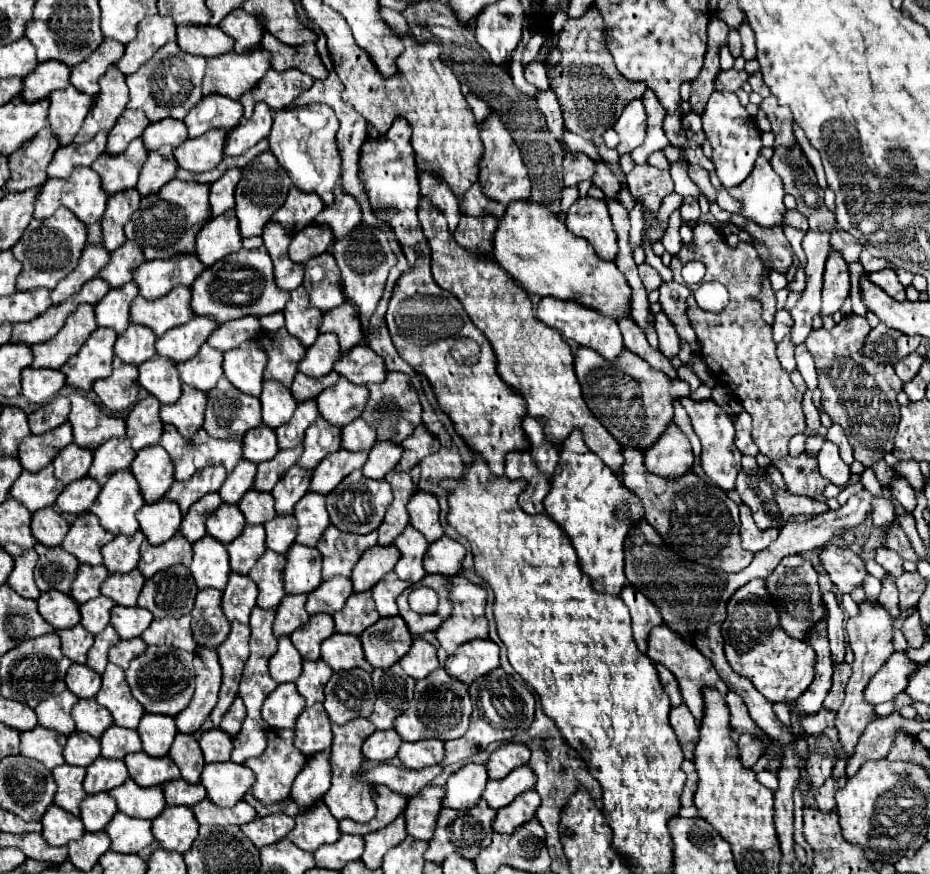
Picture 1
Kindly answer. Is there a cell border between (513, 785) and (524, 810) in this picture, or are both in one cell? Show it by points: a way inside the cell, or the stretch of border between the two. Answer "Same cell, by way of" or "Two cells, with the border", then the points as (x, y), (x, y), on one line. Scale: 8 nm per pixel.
Two cells, with the border (497, 811), (504, 808), (504, 806), (509, 806), (510, 802), (514, 801), (514, 798), (517, 798), (520, 794), (524, 794), (525, 791), (535, 789)

